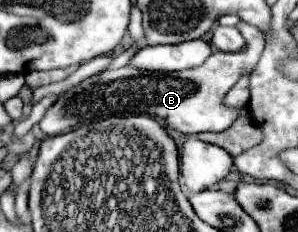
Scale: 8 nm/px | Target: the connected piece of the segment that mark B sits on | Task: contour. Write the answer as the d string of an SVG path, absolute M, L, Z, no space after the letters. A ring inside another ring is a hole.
M240 21L237 25L246 39L246 49L238 53L214 53L208 61L196 69L176 71L176 73L144 73L126 65L122 69L112 69L84 79L70 91L58 95L58 101L46 111L40 121L40 129L54 137L72 131L78 123L90 125L106 117L124 117L124 115L150 115L164 121L166 127L196 135L202 131L224 131L236 117L248 115L244 109L228 109L222 105L224 95L240 79L240 73L250 73L264 51L264 35L260 29Z

